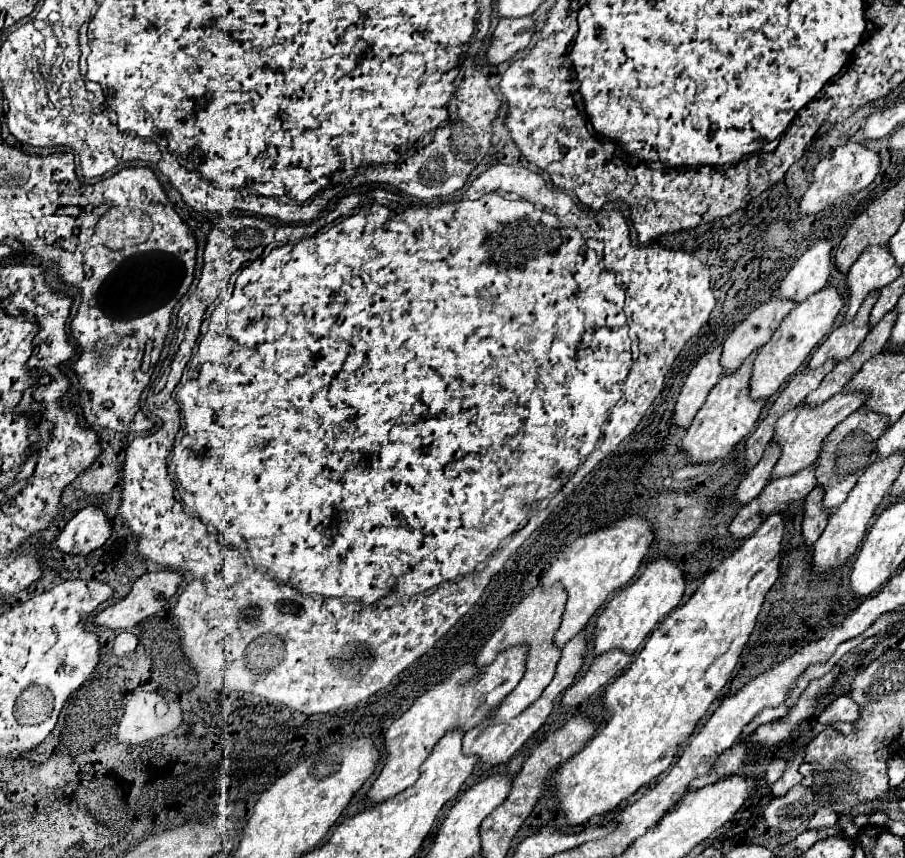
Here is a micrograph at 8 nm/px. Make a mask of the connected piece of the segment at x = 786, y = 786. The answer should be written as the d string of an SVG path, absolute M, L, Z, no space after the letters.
M797 755L795 759L791 759L791 761L789 761L789 767L787 767L787 771L783 773L783 777L781 777L773 787L771 787L773 797L783 797L783 795L793 787L793 785L801 783L803 775L797 771L799 763L803 763L803 757L801 757L801 755Z

